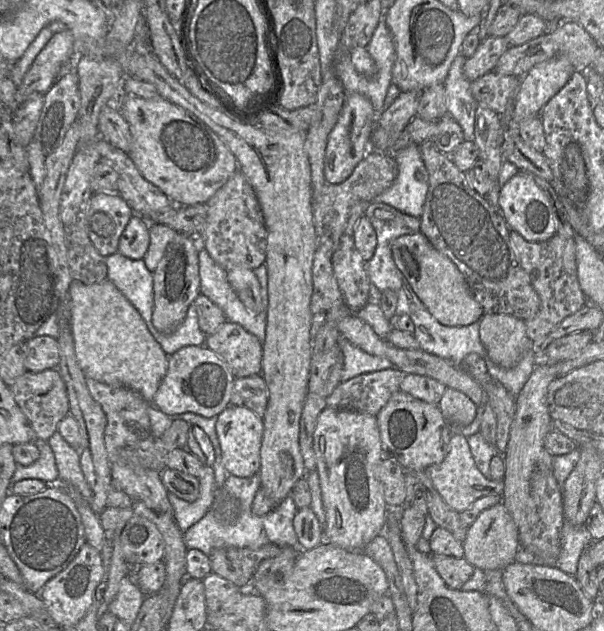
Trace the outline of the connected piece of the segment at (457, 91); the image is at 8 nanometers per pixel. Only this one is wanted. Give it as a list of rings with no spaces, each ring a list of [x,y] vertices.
[[[461,53],[455,57],[443,84],[447,113],[462,128],[464,140],[474,141],[475,114],[478,105],[471,94],[471,82],[464,74],[466,59]]]

